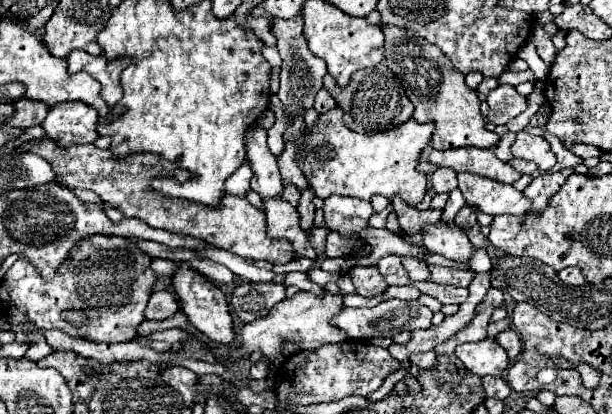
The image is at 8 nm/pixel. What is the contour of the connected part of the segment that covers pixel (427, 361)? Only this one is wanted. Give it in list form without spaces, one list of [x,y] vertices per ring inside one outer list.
[[[427,351],[427,353],[411,353],[411,355],[409,355],[409,361],[411,361],[413,365],[417,365],[417,367],[423,367],[423,369],[433,367],[433,365],[437,363],[433,351]]]

